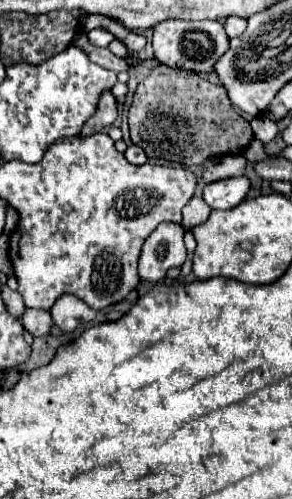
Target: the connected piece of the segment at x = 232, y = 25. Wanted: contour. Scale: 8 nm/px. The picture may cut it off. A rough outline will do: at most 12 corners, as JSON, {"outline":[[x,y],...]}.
{"outline":[[241,17],[225,21],[231,39],[243,35],[247,21]]}

